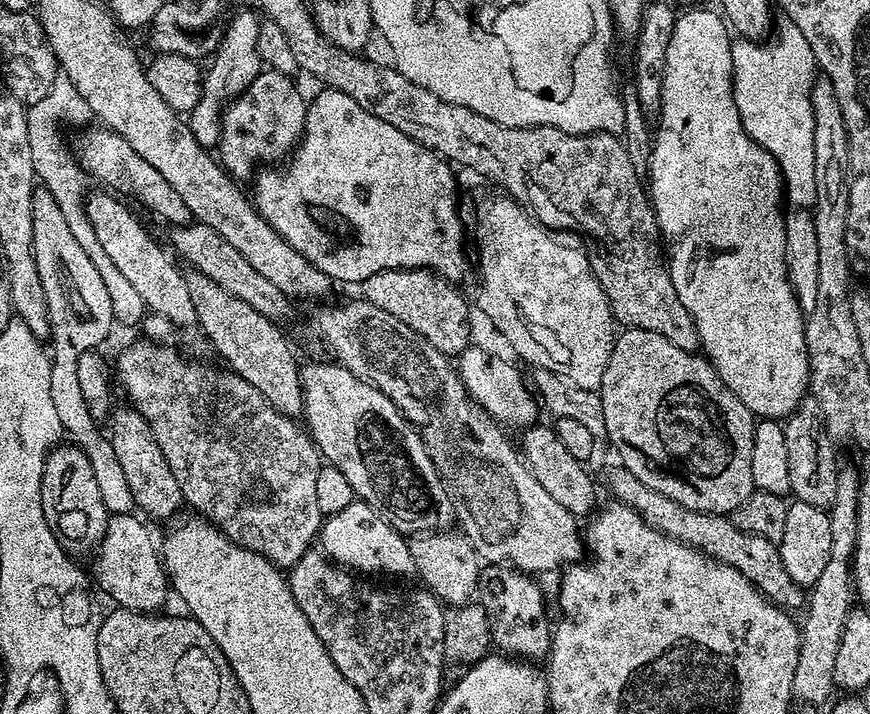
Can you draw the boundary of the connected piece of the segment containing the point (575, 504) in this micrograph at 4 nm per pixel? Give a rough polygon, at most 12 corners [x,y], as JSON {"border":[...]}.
{"border":[[532,425],[520,454],[568,512],[589,517],[596,490],[555,429]]}

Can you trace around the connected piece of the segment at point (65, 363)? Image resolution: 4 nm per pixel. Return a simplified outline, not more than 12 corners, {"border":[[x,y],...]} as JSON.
{"border":[[33,187],[50,398],[109,513],[132,512],[114,446],[78,390],[78,350],[114,327],[110,296],[48,188]]}

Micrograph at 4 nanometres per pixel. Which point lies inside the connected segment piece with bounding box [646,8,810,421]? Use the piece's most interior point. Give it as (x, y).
(720, 201)

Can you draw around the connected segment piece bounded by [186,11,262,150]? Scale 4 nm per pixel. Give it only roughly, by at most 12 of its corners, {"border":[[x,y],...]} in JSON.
{"border":[[234,13],[198,106],[186,116],[194,138],[219,145],[220,117],[262,71],[262,20]]}

